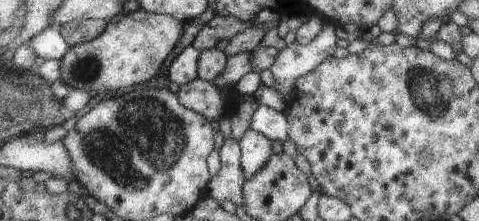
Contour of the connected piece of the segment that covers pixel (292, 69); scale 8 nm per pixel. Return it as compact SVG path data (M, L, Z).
M331 24L320 29L311 43L301 45L293 42L279 50L270 70L275 77L274 89L279 91L283 101L287 103L298 77L309 73L335 53L337 38L335 26Z

